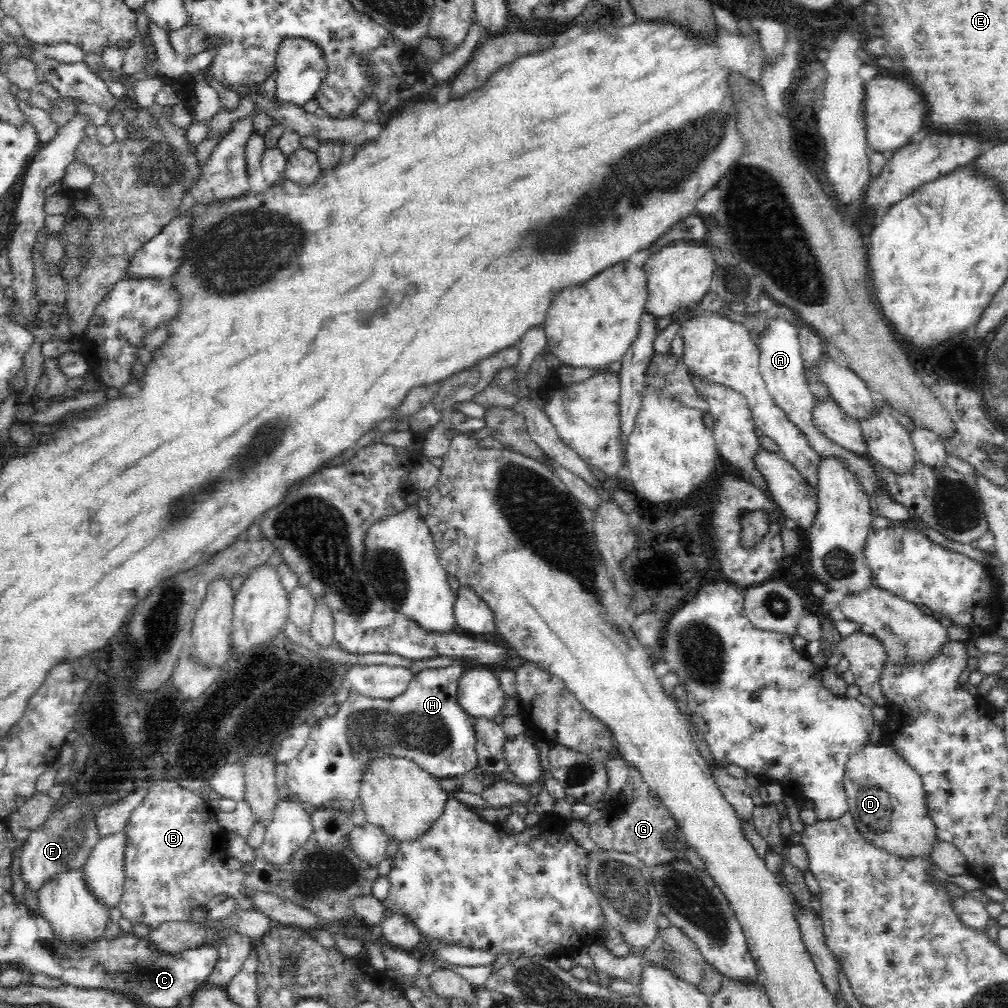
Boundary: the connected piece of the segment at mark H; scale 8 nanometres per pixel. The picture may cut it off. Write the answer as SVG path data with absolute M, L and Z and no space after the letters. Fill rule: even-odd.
M450 665L445 668L424 668L417 672L413 679L408 683L407 689L399 695L396 695L391 699L379 699L379 698L368 698L364 695L358 694L356 691L351 690L349 697L339 706L339 710L334 716L327 717L324 716L320 718L318 722L312 726L309 732L309 737L304 745L304 749L288 763L288 769L286 770L286 784L289 789L289 794L291 797L297 799L301 804L305 805L309 809L316 808L318 806L329 807L327 803L333 803L335 801L351 801L355 802L360 798L360 782L362 782L362 776L364 776L364 771L368 770L368 766L372 762L376 762L376 759L386 758L386 756L391 756L391 758L403 758L411 760L419 766L421 770L424 770L427 774L430 774L437 781L441 779L453 779L454 777L462 777L466 773L469 773L477 765L477 751L476 751L476 731L473 727L473 721L468 713L459 705L459 700L457 697L459 689L459 680L461 677L461 672L464 670L463 665Z

